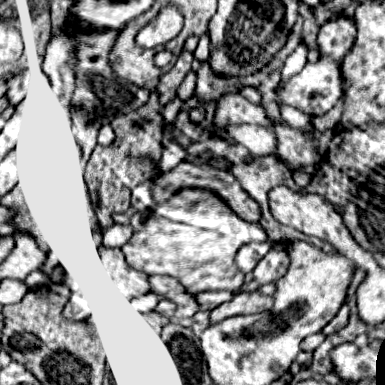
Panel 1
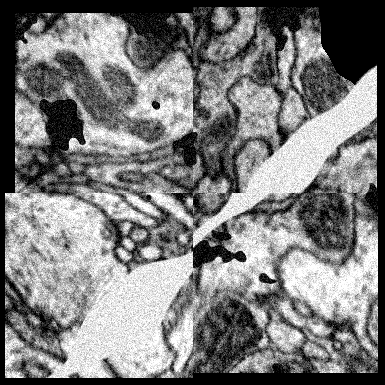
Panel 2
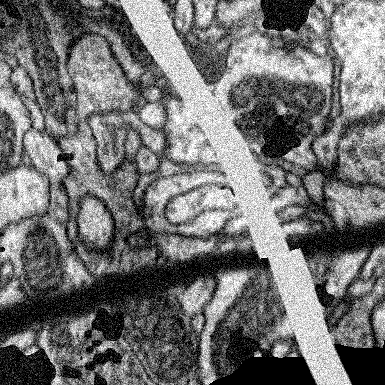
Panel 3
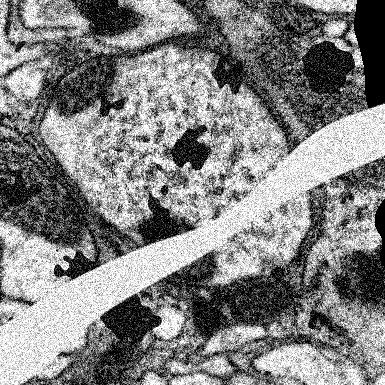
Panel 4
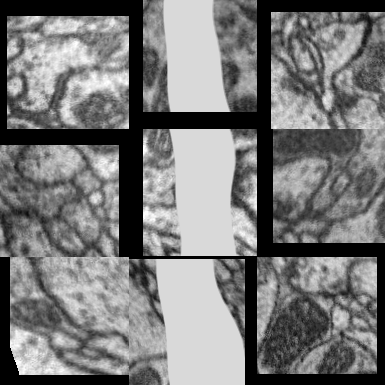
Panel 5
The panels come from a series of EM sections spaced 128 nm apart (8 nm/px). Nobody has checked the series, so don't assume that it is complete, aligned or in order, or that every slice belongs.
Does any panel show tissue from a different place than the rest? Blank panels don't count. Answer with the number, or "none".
4

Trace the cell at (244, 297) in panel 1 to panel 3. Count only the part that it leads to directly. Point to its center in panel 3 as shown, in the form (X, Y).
(192, 299)

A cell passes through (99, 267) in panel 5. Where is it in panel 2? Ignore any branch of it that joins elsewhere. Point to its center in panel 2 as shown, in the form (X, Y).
(53, 246)

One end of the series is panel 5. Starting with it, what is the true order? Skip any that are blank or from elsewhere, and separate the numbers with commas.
5, 2, 3, 1

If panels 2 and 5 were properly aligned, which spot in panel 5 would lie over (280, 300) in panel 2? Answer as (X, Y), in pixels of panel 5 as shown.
(337, 294)

